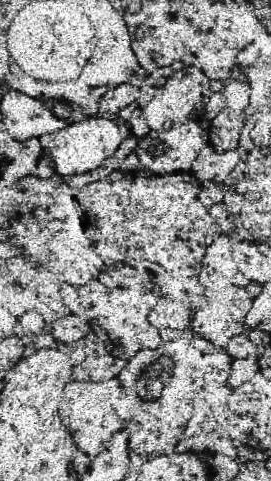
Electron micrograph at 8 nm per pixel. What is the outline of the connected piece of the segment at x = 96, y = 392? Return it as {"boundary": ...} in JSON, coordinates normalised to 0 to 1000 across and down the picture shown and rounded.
{"boundary":[[[262,788],[240,792],[232,800],[232,817],[225,825],[210,830],[210,842],[218,842],[218,859],[225,859],[225,871],[232,879],[247,884],[255,900],[269,904],[284,929],[321,942],[328,950],[351,950],[358,942],[387,938],[395,925],[402,925],[402,913],[410,904],[446,892],[446,875],[424,859],[424,850],[402,842],[395,834],[395,821],[387,821],[387,809],[380,809],[380,796],[343,796],[343,792],[284,792],[284,788]]]}

